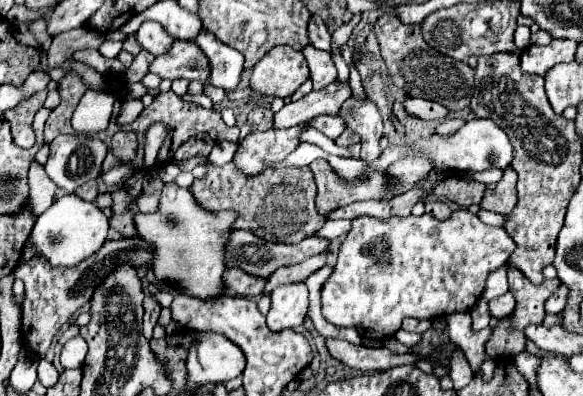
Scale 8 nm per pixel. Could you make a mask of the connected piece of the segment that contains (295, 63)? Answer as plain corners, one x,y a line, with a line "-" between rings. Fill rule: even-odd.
275,47
253,67
251,87
261,95
285,99
307,79
309,67
305,57
291,47

